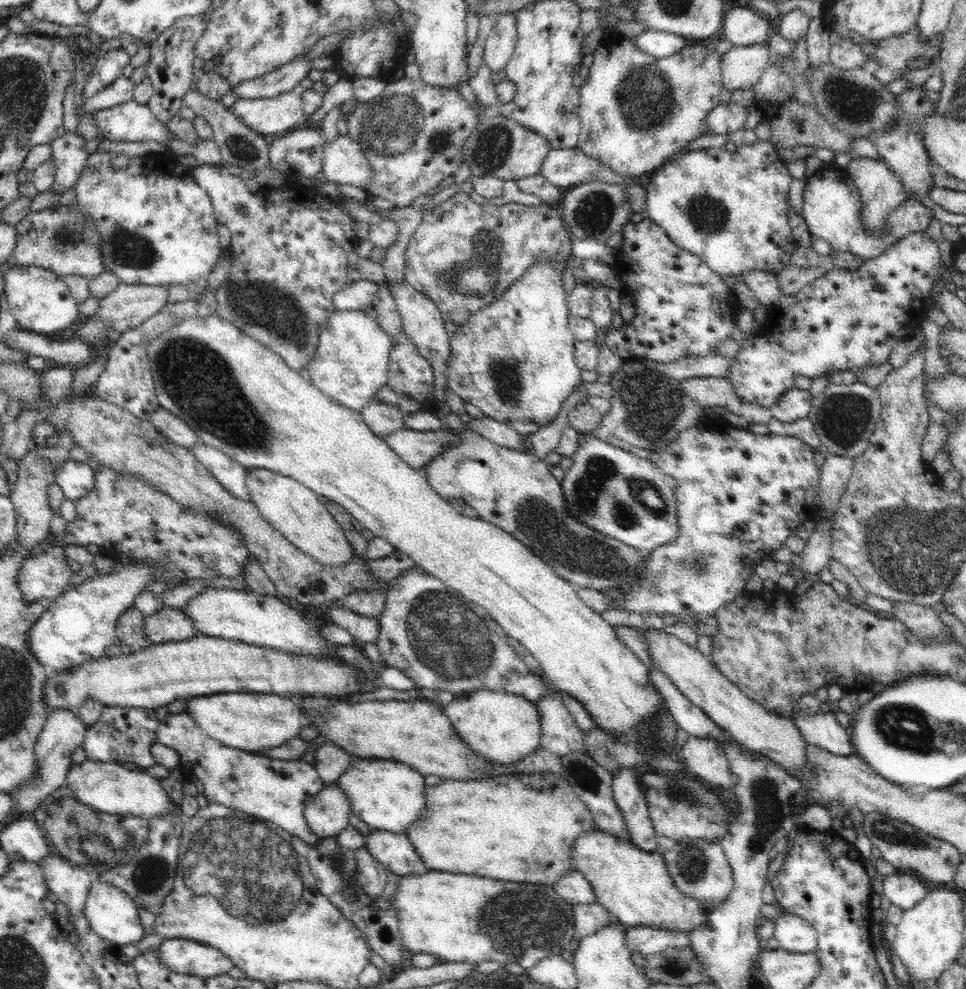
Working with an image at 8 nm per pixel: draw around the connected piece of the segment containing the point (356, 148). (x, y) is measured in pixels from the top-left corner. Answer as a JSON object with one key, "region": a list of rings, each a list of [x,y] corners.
{"region":[[[338,135],[336,140],[325,143],[322,172],[327,180],[338,184],[351,184],[365,190],[371,175],[369,160],[355,140]]]}

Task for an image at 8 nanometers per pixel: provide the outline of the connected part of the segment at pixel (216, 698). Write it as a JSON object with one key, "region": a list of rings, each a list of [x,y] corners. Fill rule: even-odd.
{"region":[[[227,692],[191,697],[184,708],[210,737],[228,748],[260,753],[286,744],[304,726],[302,709],[295,699],[264,693]]]}

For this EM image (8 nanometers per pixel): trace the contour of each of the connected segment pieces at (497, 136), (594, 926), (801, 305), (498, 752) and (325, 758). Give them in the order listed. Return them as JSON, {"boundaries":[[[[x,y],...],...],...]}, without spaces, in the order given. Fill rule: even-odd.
{"boundaries":[[[[502,115],[484,118],[472,130],[462,147],[466,160],[474,176],[492,175],[503,181],[514,181],[540,172],[544,158],[551,149],[549,142],[532,129],[525,128],[514,120]]],[[[598,902],[574,903],[571,907],[573,912],[574,944],[585,936],[595,933],[612,920],[611,914]]],[[[920,231],[900,238],[880,256],[864,261],[860,268],[834,268],[824,273],[796,294],[783,295],[776,305],[767,307],[767,316],[759,331],[740,342],[738,354],[729,359],[727,379],[742,400],[770,409],[786,390],[794,386],[794,376],[813,379],[834,370],[854,370],[885,363],[894,343],[914,338],[914,331],[920,328],[922,319],[928,314],[930,289],[942,266],[938,243],[926,231]]],[[[478,690],[454,694],[453,701],[443,704],[441,711],[449,720],[460,741],[484,760],[512,764],[540,747],[540,717],[530,700],[507,692]]],[[[327,743],[315,751],[313,765],[325,785],[332,784],[351,765],[356,758],[353,754]]]]}

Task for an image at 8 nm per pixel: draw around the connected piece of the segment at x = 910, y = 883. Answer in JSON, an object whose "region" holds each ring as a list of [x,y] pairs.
{"region":[[[894,873],[884,876],[883,892],[886,898],[903,911],[914,908],[928,892],[928,888],[915,875]]]}

